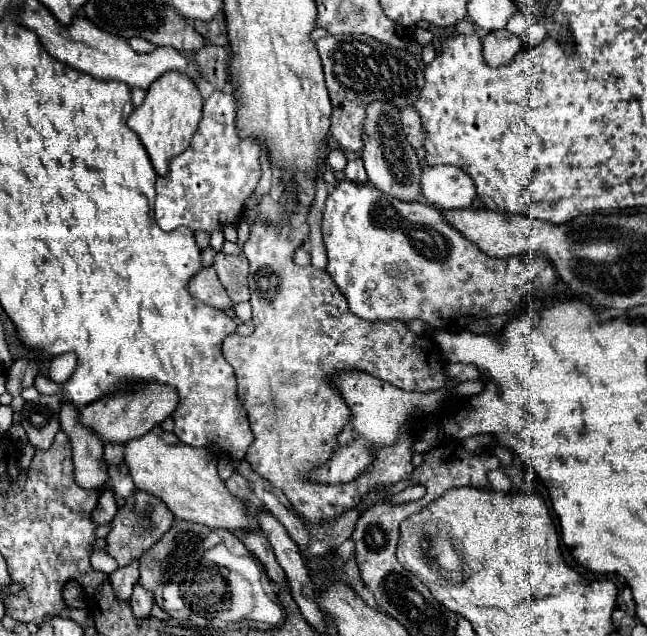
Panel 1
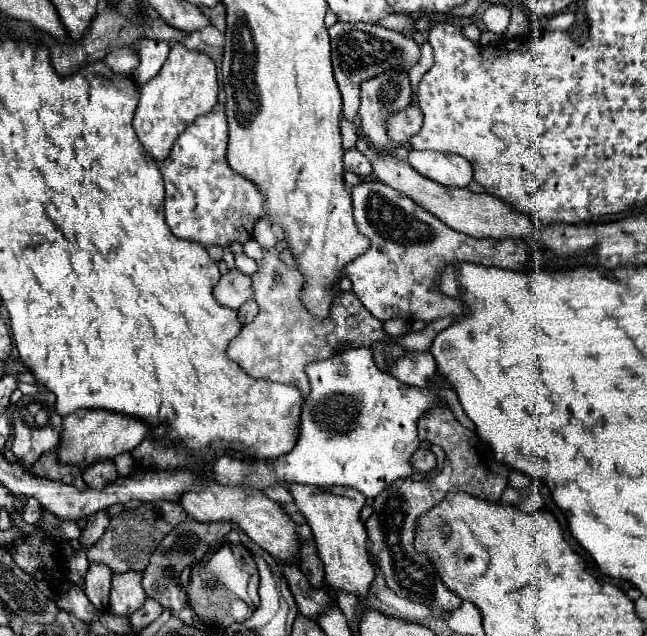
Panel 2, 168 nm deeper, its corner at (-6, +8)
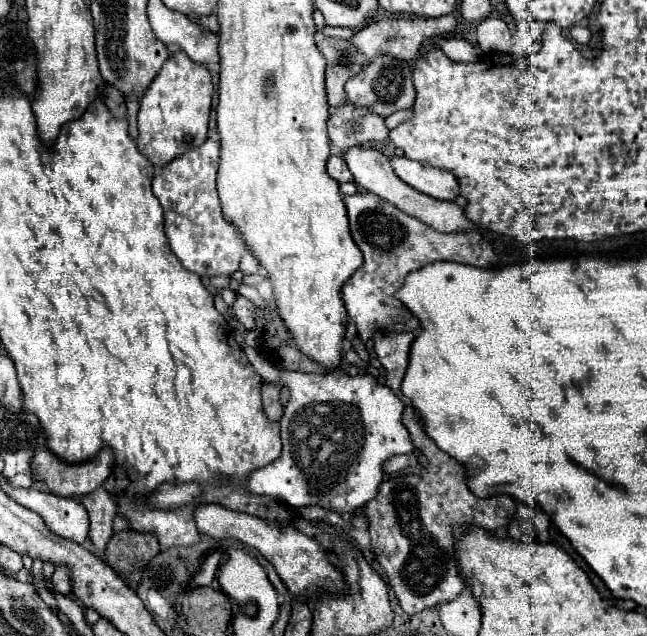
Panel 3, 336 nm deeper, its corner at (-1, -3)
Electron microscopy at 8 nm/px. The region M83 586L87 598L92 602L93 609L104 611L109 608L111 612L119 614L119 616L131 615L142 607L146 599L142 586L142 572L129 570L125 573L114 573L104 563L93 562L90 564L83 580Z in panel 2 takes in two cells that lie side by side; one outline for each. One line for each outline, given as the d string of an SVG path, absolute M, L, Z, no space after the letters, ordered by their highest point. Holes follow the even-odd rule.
M93 562L89 566L83 580L87 598L91 600L93 609L106 610L110 605L110 589L114 571L104 563Z
M129 570L125 573L114 573L110 589L109 610L121 615L131 615L142 607L146 599L142 586L142 572Z

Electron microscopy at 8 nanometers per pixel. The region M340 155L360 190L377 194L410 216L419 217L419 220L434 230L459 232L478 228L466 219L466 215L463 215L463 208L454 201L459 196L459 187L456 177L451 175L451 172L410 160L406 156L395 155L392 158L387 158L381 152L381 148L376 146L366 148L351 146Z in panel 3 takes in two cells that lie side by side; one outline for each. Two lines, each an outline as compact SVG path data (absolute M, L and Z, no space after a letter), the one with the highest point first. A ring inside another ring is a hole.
M351 146L340 155L346 162L346 167L352 173L354 183L357 184L360 190L377 194L380 198L410 214L410 216L419 217L419 220L434 228L434 230L459 232L478 228L475 224L470 223L470 220L466 219L466 215L463 215L463 208L456 204L455 201L431 199L431 197L423 195L422 192L414 191L414 188L411 188L408 184L402 183L402 180L395 176L394 170L391 169L389 158L381 152L380 147L368 146L363 148L361 146Z
M395 155L389 158L389 161L395 176L398 176L402 183L414 188L414 191L436 200L454 201L459 196L458 181L451 172L410 160L406 156Z

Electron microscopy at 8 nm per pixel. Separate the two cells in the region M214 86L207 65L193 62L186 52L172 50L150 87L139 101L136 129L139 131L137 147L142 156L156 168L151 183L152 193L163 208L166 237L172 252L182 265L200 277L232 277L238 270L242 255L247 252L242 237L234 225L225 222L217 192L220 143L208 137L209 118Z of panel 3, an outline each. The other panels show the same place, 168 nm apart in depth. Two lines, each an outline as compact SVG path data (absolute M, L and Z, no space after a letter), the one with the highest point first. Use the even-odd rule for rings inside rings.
M172 50L150 87L139 101L137 147L155 168L163 168L178 156L198 148L208 139L214 86L207 65L193 62L186 52Z
M208 138L198 148L190 149L163 168L156 168L151 183L152 193L163 208L170 249L186 269L200 277L232 277L247 252L237 228L225 222L221 212L216 183L219 151L219 141Z

